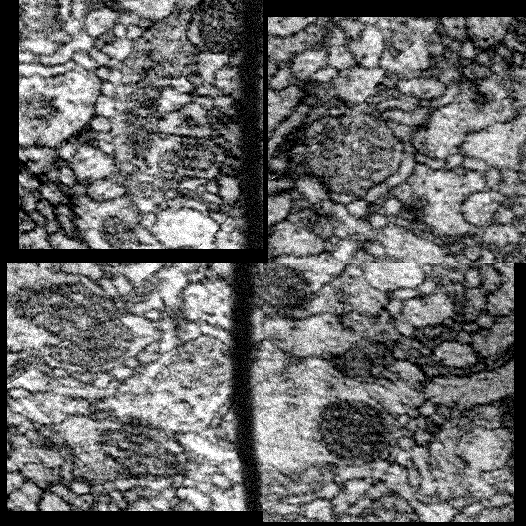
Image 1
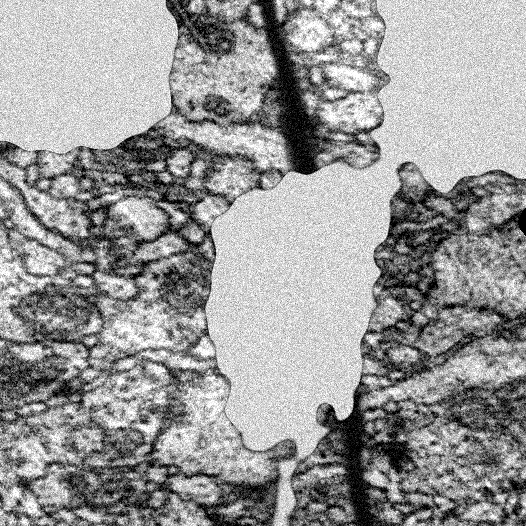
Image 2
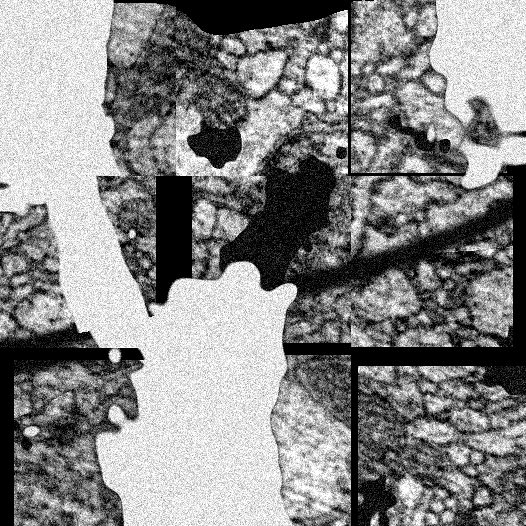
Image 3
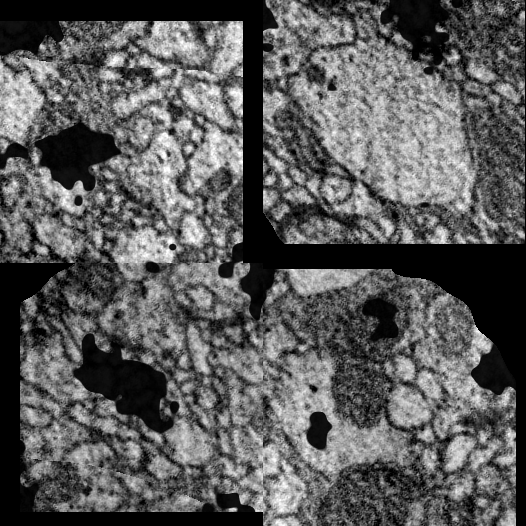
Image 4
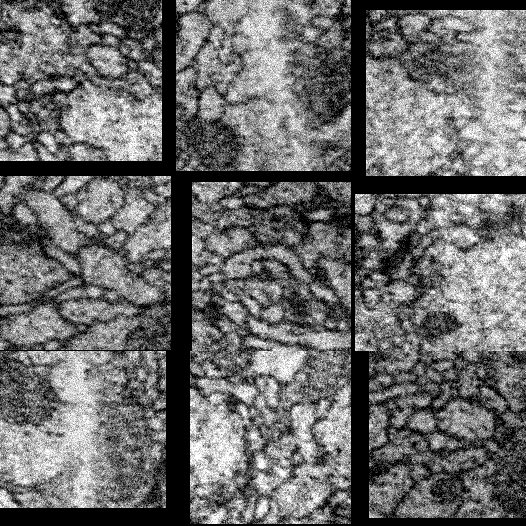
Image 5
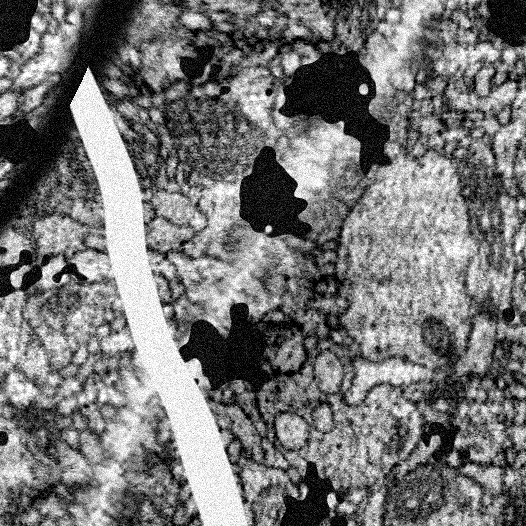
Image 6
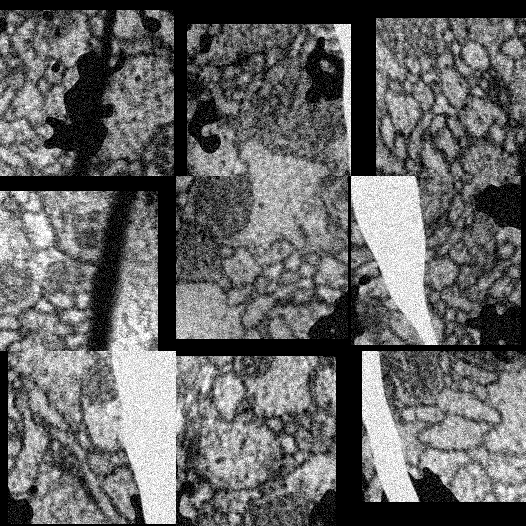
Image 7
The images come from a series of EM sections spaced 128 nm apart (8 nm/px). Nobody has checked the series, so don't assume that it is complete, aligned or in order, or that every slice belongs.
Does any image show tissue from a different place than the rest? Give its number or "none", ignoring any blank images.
none

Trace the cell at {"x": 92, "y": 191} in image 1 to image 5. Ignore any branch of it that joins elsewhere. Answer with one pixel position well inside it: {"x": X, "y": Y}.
{"x": 467, "y": 382}

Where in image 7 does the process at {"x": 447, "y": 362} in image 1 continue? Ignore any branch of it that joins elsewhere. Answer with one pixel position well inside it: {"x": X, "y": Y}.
{"x": 455, "y": 86}

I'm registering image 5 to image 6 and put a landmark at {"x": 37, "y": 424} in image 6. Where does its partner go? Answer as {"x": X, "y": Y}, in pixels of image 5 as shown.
{"x": 231, "y": 483}

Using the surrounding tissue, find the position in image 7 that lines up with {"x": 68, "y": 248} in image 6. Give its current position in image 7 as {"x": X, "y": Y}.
{"x": 418, "y": 451}

